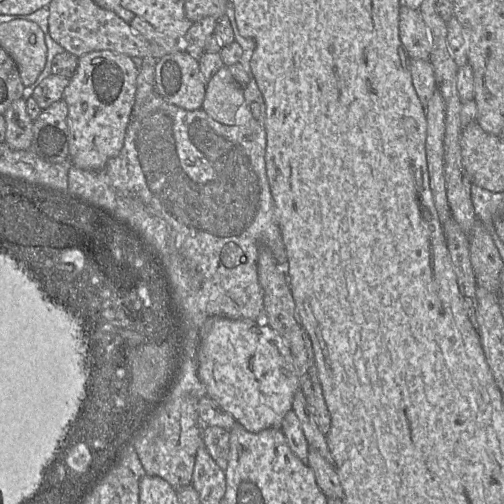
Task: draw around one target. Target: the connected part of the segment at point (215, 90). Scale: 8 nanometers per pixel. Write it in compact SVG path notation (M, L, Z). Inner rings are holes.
M223 66L206 84L202 109L215 121L234 125L236 112L243 102L243 89L228 67Z

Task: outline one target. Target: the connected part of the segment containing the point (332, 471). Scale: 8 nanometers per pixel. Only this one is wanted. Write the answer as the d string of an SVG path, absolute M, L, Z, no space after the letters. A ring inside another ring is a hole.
M313 448L309 449L306 463L313 470L317 485L325 496L343 500L344 492L334 465Z

